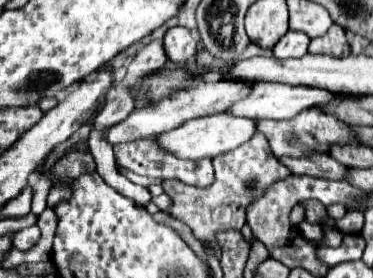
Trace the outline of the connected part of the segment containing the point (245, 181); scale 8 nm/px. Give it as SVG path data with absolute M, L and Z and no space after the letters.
M256 133L248 143L240 145L238 149L214 157L214 171L216 171L216 181L206 189L184 185L182 181L176 179L162 181L162 187L164 193L172 199L172 205L166 209L166 213L186 223L192 229L194 237L202 243L208 243L214 255L220 259L220 245L216 241L216 233L228 229L240 231L246 221L246 207L252 201L260 199L264 189L268 189L268 185L292 173L288 167L284 167L280 161L272 157L272 151L268 149L268 141L262 133Z

